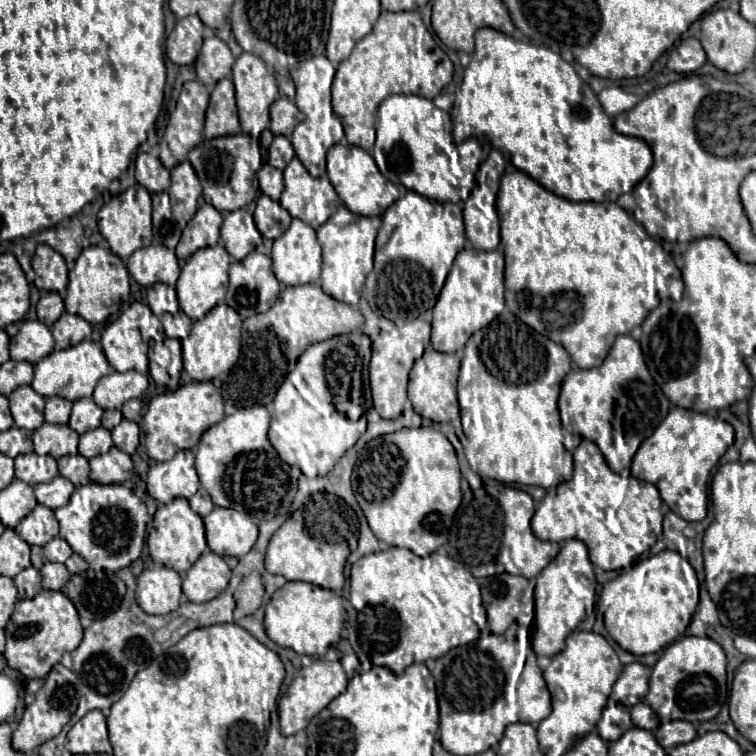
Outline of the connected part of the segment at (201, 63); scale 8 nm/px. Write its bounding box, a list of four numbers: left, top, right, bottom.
[194,37,234,89]

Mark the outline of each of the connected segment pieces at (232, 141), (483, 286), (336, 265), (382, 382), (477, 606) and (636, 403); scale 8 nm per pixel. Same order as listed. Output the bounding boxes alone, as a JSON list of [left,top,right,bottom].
[[188,135,262,213],[432,249,505,353],[316,205,380,305],[365,316,431,429],[350,547,487,669],[558,335,670,473]]

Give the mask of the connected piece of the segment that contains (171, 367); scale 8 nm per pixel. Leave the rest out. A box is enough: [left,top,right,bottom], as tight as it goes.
[149,335,182,391]

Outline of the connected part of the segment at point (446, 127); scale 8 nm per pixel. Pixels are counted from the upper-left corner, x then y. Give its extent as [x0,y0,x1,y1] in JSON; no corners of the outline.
[372,95,483,203]

